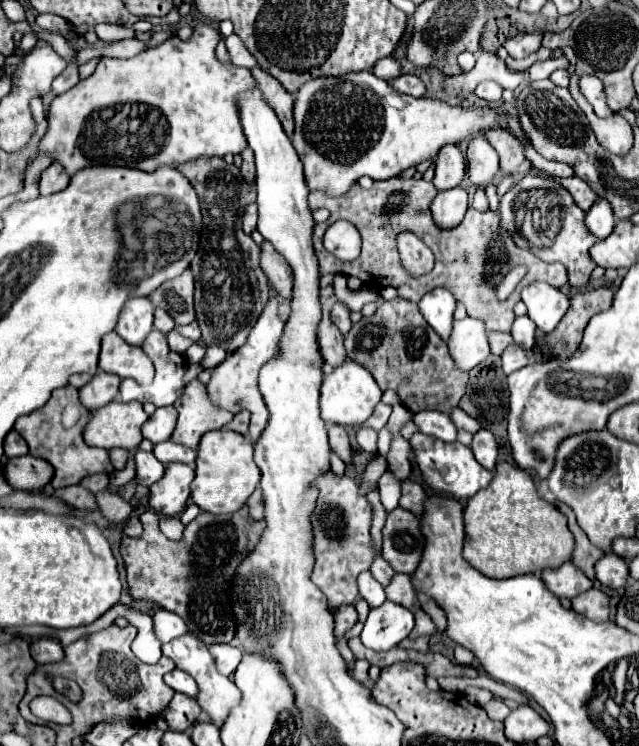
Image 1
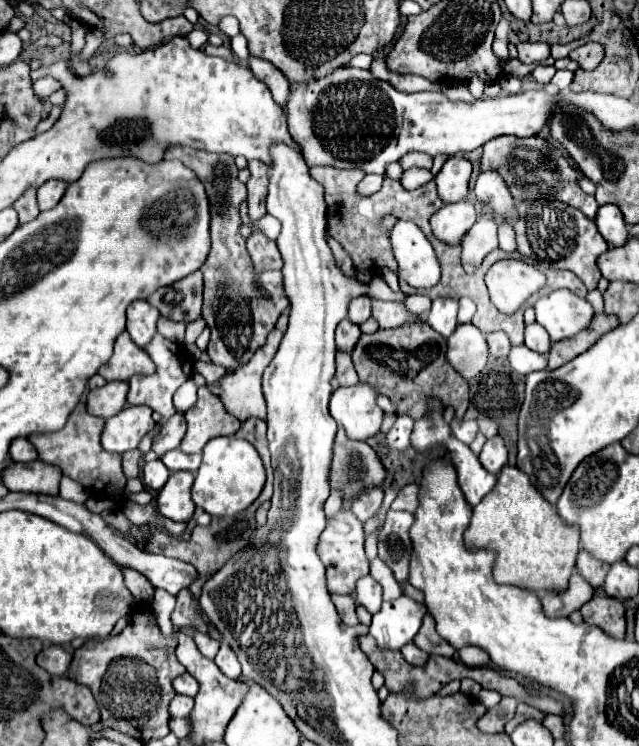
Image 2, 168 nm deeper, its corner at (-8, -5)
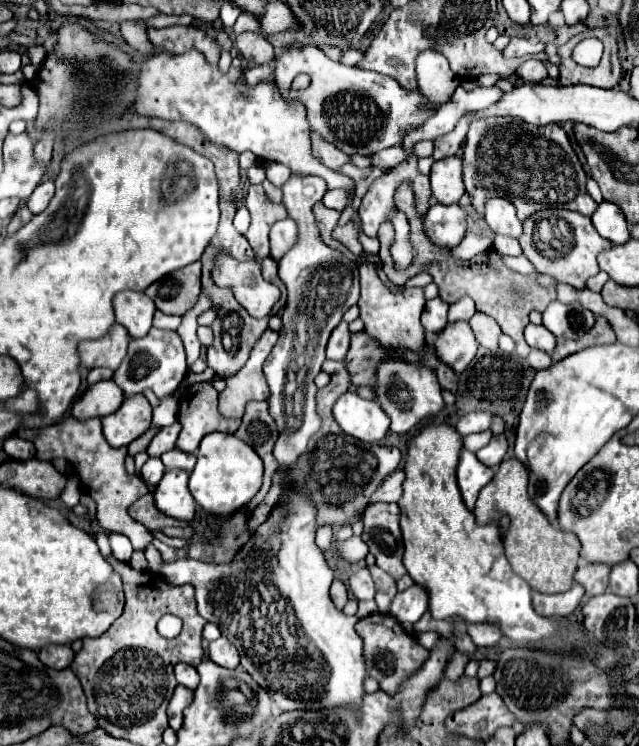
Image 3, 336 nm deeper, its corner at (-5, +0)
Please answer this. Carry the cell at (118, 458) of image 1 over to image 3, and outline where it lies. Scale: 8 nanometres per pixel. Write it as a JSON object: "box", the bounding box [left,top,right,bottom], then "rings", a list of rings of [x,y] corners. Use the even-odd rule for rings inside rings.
{"box":[127,430,155,456],"rings":[[[147,430],[141,438],[133,440],[133,442],[127,446],[129,456],[135,456],[135,454],[139,454],[139,452],[145,452],[145,448],[149,446],[149,442],[151,442],[151,438],[153,438],[153,436],[155,436],[155,430]]]}

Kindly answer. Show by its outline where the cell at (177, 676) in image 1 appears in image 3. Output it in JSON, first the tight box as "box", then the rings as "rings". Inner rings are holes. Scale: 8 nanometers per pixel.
{"box":[175,664,199,690],"rings":[[[177,664],[177,666],[175,666],[175,678],[177,678],[179,684],[183,684],[183,686],[187,686],[187,688],[191,688],[191,690],[195,690],[197,684],[199,684],[199,674],[197,674],[197,670],[195,670],[193,666],[189,666],[189,664]]]}

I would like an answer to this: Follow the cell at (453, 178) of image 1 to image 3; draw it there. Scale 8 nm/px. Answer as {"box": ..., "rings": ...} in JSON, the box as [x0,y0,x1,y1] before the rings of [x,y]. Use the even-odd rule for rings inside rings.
{"box":[431,156,465,204],"rings":[[[449,156],[431,168],[431,192],[439,204],[455,204],[465,194],[461,156]]]}

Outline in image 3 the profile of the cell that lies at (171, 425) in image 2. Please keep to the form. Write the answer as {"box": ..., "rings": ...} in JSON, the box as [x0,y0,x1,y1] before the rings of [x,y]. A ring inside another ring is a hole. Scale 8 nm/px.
{"box":[147,422,181,456],"rings":[[[175,422],[173,426],[161,428],[161,430],[155,434],[155,438],[151,440],[151,444],[149,444],[149,448],[147,448],[147,454],[149,454],[149,456],[161,456],[163,452],[173,450],[179,432],[181,432],[181,424],[179,424],[179,422]]]}

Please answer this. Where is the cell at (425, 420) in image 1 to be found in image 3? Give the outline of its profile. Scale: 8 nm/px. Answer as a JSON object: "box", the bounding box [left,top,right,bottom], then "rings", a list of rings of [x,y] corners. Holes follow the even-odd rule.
{"box":[457,412,493,436],"rings":[[[471,412],[471,414],[465,414],[459,422],[457,422],[457,432],[461,436],[467,436],[467,434],[473,434],[473,432],[483,432],[489,428],[491,424],[491,418],[493,414],[489,412]]]}

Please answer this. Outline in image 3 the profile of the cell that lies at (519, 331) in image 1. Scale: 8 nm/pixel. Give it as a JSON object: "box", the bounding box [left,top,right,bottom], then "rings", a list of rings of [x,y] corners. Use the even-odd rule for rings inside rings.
{"box":[525,324,555,352],"rings":[[[529,324],[525,328],[525,340],[531,348],[539,348],[545,352],[553,352],[553,348],[555,348],[555,336],[545,326]]]}

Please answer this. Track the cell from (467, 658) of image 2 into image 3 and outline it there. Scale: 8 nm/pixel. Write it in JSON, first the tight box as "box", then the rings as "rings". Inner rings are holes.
{"box":[467,624,501,648],"rings":[[[473,624],[473,626],[467,626],[467,632],[477,648],[489,648],[501,640],[501,632],[497,630],[497,626]]]}

